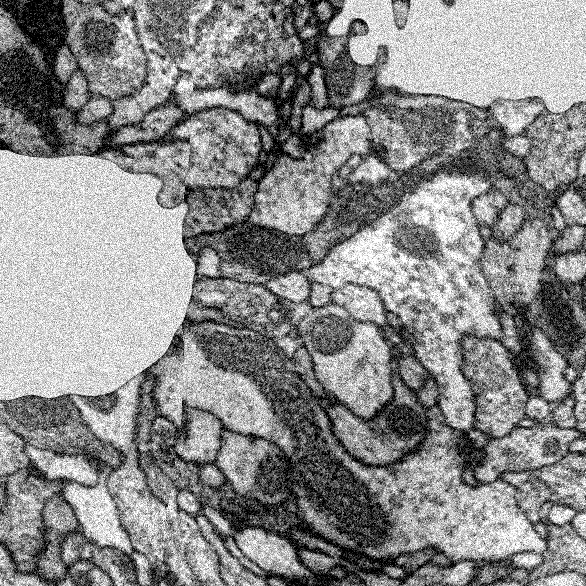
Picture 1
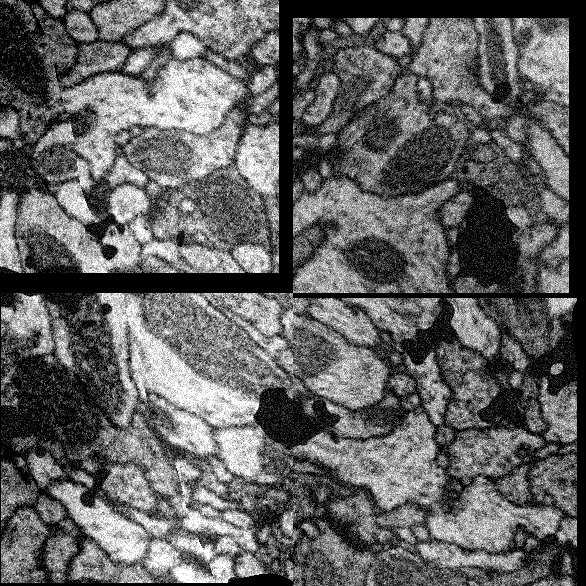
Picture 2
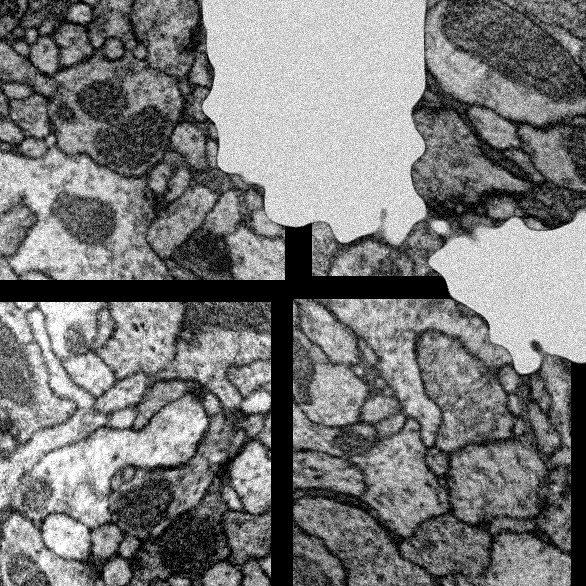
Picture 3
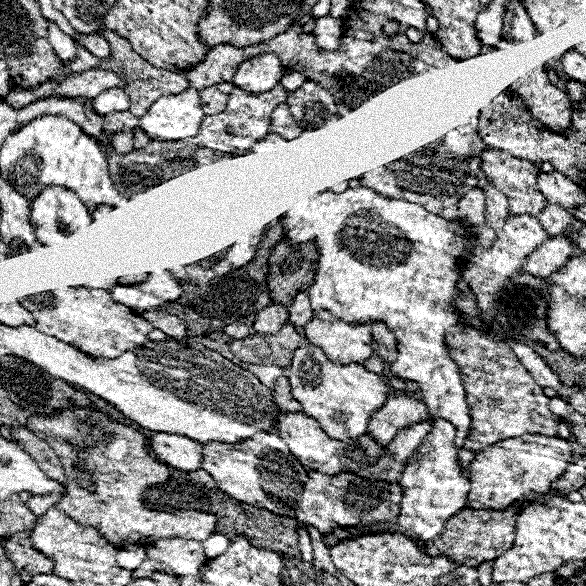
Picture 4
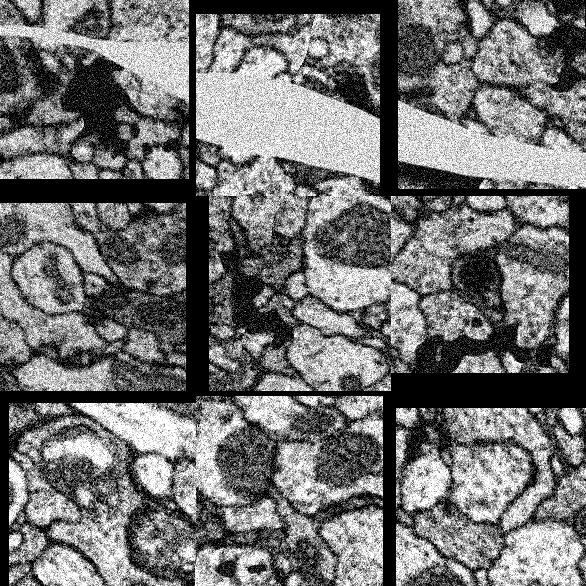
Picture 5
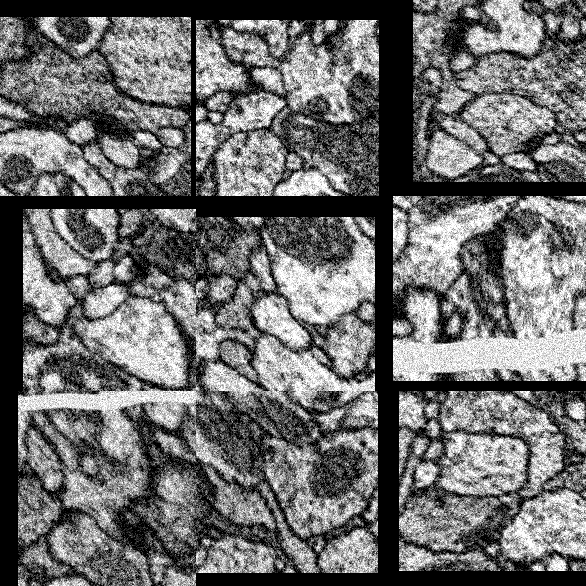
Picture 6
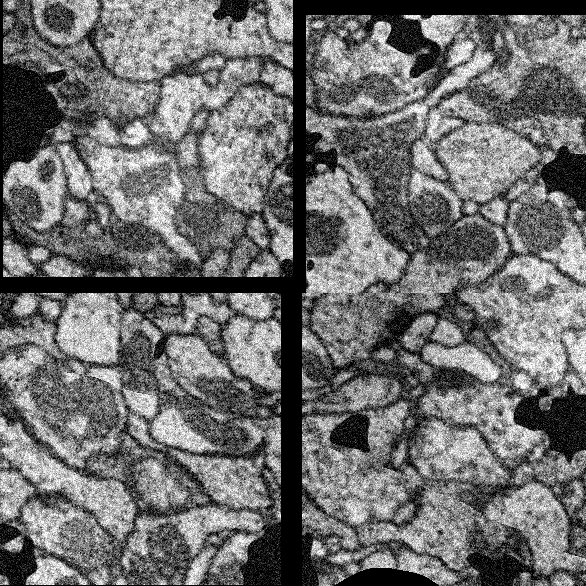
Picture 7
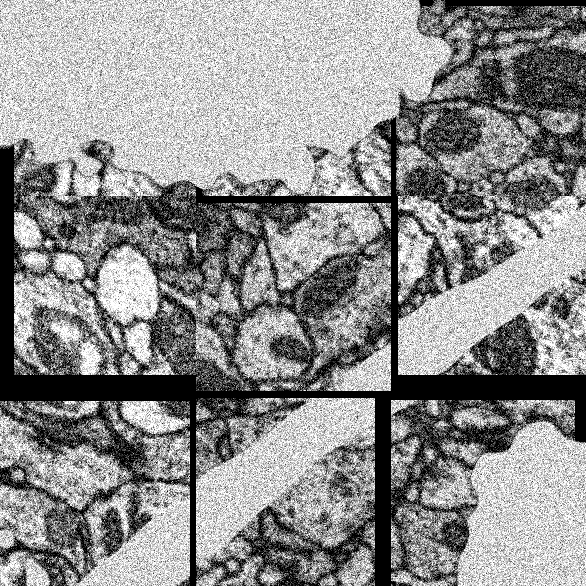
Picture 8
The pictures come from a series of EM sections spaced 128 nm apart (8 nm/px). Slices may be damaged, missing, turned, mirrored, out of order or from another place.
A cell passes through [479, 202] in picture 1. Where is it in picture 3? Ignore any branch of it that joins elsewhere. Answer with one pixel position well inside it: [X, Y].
[159, 176]

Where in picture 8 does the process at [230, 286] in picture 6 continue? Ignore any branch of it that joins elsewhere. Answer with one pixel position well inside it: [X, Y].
[215, 265]

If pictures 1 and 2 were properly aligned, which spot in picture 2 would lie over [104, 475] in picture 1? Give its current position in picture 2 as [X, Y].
[127, 496]

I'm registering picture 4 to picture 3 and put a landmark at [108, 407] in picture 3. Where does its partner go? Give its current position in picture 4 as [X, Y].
[114, 85]

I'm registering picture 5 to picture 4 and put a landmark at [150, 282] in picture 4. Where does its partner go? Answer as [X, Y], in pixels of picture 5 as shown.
[116, 292]

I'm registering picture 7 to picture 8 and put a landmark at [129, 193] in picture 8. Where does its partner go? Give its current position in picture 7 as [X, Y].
[119, 192]

